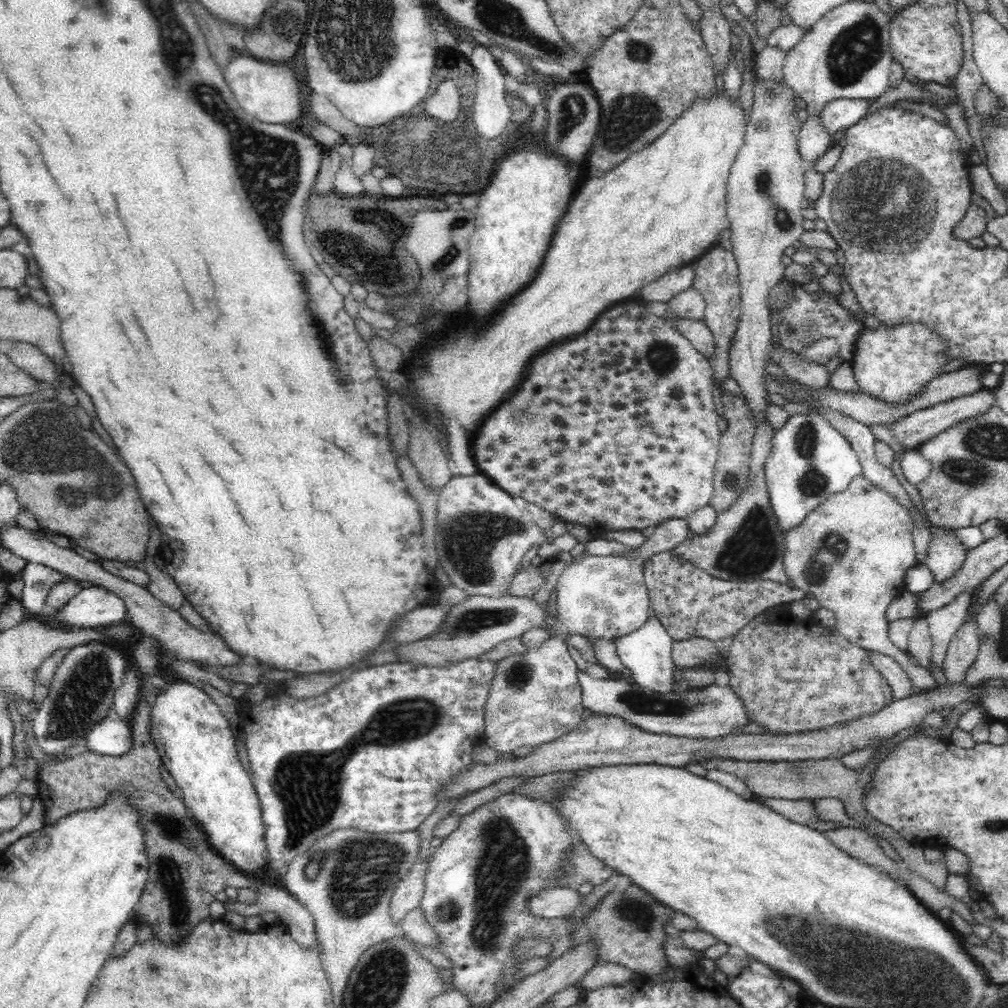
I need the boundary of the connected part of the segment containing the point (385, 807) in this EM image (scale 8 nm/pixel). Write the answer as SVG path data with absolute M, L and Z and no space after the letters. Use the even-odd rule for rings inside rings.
M474 657L474 658L470 658L470 659L466 659L466 660L460 660L460 662L454 662L454 663L450 663L450 664L446 664L446 666L422 666L422 665L421 665L421 664L418 664L418 663L416 663L416 662L407 662L407 661L405 661L405 662L400 662L400 663L392 663L392 664L385 664L385 665L378 665L378 666L373 666L373 667L370 667L370 670L362 670L362 669L361 669L361 668L360 668L360 669L359 669L359 670L354 670L354 674L350 674L350 678L346 678L346 680L344 680L344 682L340 682L340 684L338 684L338 686L336 686L336 688L332 688L332 690L328 690L328 692L324 692L324 694L322 694L322 696L318 696L318 698L308 698L308 700L305 700L305 701L296 701L296 700L293 700L293 699L292 699L292 698L290 698L290 697L288 697L288 695L287 695L287 694L286 694L286 693L285 693L285 691L284 691L284 690L283 690L283 689L282 689L282 688L280 688L280 689L279 689L279 690L278 690L278 691L277 691L277 692L275 692L275 693L274 693L274 694L271 694L271 695L268 695L268 696L267 696L267 697L266 697L266 698L265 698L265 699L263 699L263 700L262 700L262 702L260 702L260 703L259 703L259 704L258 704L258 705L257 705L257 706L254 706L254 708L250 708L250 707L248 707L248 708L247 708L247 709L242 709L242 710L240 710L240 713L239 713L239 725L240 725L240 726L241 726L241 729L242 729L242 730L244 730L244 732L245 732L245 733L246 733L246 744L247 744L247 755L248 755L248 758L249 758L249 762L250 762L250 772L251 772L251 774L252 774L252 779L251 779L251 780L252 780L252 782L253 782L253 785L254 785L254 788L255 788L255 791L256 791L256 792L257 792L257 795L258 795L258 798L259 798L259 804L260 804L260 805L261 805L261 809L262 809L262 818L263 818L263 826L264 826L264 827L265 827L265 843L266 843L266 846L267 846L267 852L268 852L268 860L269 860L269 861L271 861L271 860L274 860L274 862L280 862L280 860L282 860L282 862L285 862L285 864L286 864L286 865L288 865L288 864L289 864L289 862L290 862L290 861L291 861L291 860L294 860L294 859L295 859L295 858L296 858L296 857L298 857L298 856L300 856L300 855L304 855L304 854L306 854L306 852L309 852L309 848L310 848L310 847L311 847L311 846L312 846L312 845L313 845L313 844L314 844L314 843L315 843L315 842L316 842L316 841L317 841L317 840L318 840L318 839L321 839L321 838L322 838L322 836L326 836L326 835L327 835L327 834L328 834L328 833L330 833L330 832L332 832L332 831L335 831L335 830L336 830L336 829L342 829L342 828L350 828L350 827L352 827L352 828L354 828L354 829L360 829L360 831L366 831L366 832L369 832L369 833L401 833L401 832L408 832L408 831L410 831L410 832L412 832L412 831L420 831L420 828L419 828L419 826L420 826L420 825L421 825L421 824L422 824L422 823L424 823L424 822L425 822L425 820L426 820L426 818L428 818L428 816L430 816L430 814L432 814L432 813L433 813L433 812L434 812L434 810L436 810L436 807L437 807L437 806L438 806L438 805L439 805L439 804L440 804L440 803L441 803L441 802L442 802L442 801L447 801L447 800L448 800L448 798L446 798L446 800L441 800L441 798L439 798L439 792L440 792L440 791L441 791L441 790L442 790L442 789L443 789L443 788L444 788L444 787L445 787L445 786L446 786L446 785L447 785L447 784L448 784L448 783L451 783L451 782L452 782L452 781L455 781L455 778L456 778L456 777L457 777L457 776L458 776L458 775L459 775L459 774L460 774L460 773L463 773L463 772L464 772L464 771L467 771L467 770L468 770L468 769L469 769L469 768L470 768L470 767L471 767L471 766L472 766L472 764L473 764L473 750L474 750L474 749L475 749L475 746L476 746L476 745L477 745L477 744L478 744L478 743L479 743L479 742L480 742L480 741L482 741L482 740L483 740L483 734L484 734L484 733L485 733L485 704L486 704L486 701L487 701L487 698L488 698L488 697L489 697L489 692L490 692L490 689L491 689L491 680L492 680L492 679L493 679L493 676L494 676L494 672L495 672L495 670L496 670L496 669L497 669L497 662L493 662L493 661L492 661L492 660L484 660L484 659L482 659L482 658L481 658L481 657Z

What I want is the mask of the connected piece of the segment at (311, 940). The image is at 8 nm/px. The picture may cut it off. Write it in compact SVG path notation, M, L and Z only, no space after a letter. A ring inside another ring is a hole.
M260 879L255 881L258 884L257 901L249 905L236 900L224 902L224 914L236 913L248 918L262 912L276 912L280 916L279 924L284 925L302 949L318 951L314 919L310 911L286 889L262 884Z

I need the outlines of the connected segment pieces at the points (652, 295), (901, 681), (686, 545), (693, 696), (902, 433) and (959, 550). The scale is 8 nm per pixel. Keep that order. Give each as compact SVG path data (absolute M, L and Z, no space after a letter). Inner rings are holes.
M693 264L669 270L658 278L658 280L641 288L638 297L647 304L653 300L667 303L670 298L674 298L679 292L692 287L695 277L692 267Z
M870 652L871 663L884 678L886 685L892 691L892 702L902 700L915 694L912 681L906 671L890 656L878 656L876 652Z
M768 421L757 424L753 436L750 456L750 486L742 492L728 512L720 512L710 534L695 534L692 540L683 540L673 548L680 558L705 570L710 576L725 582L774 582L788 584L788 575L784 566L785 532L778 525L778 519L772 511L767 485L765 484L765 466L773 448L776 430Z
M578 670L578 684L581 688L582 708L588 709L592 715L602 717L618 717L633 728L643 732L656 735L668 735L670 737L686 737L688 739L720 740L728 736L742 736L743 726L753 722L747 716L742 700L729 685L729 676L726 670L719 672L714 683L700 689L689 689L688 691L669 693L658 693L632 683L629 684L625 678L618 680L592 678L586 671Z
M983 387L978 390L978 392L952 398L946 402L930 406L930 408L918 410L898 419L894 422L894 438L896 439L896 442L901 442L904 447L918 450L919 446L924 441L930 440L931 437L945 431L946 428L961 423L962 420L975 419L980 415L985 415L990 408L995 407L996 405L994 389Z
M940 528L934 533L927 550L925 565L932 571L935 584L948 582L947 580L950 580L964 564L967 555L962 544L958 543L947 530L954 529Z

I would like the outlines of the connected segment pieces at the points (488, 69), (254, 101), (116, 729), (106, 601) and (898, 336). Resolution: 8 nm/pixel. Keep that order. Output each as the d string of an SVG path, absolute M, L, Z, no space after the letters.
M479 44L475 45L472 54L471 66L480 77L474 99L474 108L472 108L472 112L474 112L472 118L474 118L474 124L476 124L478 134L484 136L486 140L494 140L496 136L500 136L504 132L504 128L508 126L510 116L512 116L512 112L504 99L504 93L506 91L504 88L505 74L485 47Z
M242 53L227 64L223 77L233 92L238 105L248 115L262 121L264 124L298 125L302 114L300 87L292 67L286 64L270 64L259 61L254 56Z
M113 706L84 740L85 752L104 753L106 756L122 756L132 748L130 725L118 716Z
M98 585L84 588L56 612L50 614L50 621L68 627L98 627L114 625L126 620L124 600Z
M904 322L896 324L896 326L887 326L887 324L881 323L874 329L864 330L862 335L858 336L854 342L854 355L849 362L860 393L878 399L884 405L907 405L923 393L929 382L944 374L943 368L946 366L947 356L937 354L943 353L946 349L945 342L939 338L937 332L929 330L925 324Z

